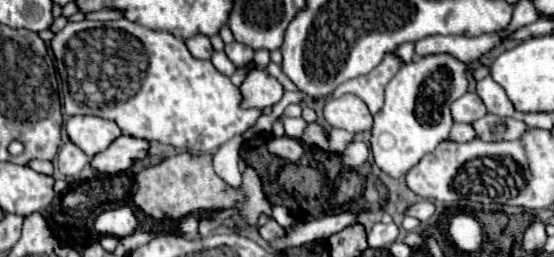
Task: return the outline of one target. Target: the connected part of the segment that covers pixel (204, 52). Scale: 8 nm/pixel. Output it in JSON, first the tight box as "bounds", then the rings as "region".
{"bounds":[185,34,213,58],"region":[[[195,34],[195,36],[187,38],[185,42],[187,42],[189,52],[191,52],[195,58],[211,58],[211,54],[213,54],[213,46],[211,46],[211,42],[209,42],[207,36],[203,36],[203,34]]]}

